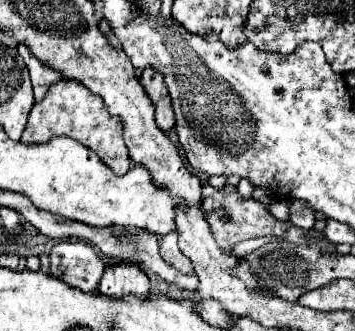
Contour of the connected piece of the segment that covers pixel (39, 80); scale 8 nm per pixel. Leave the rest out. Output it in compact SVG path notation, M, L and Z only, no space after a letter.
M19 44L17 52L23 56L25 66L31 72L31 82L33 82L33 90L35 90L35 100L41 102L47 94L47 90L51 88L51 84L65 80L65 76L61 72L55 72L55 68L49 68L49 64L41 64L41 60L37 60L37 56L33 56L29 52L29 46Z

